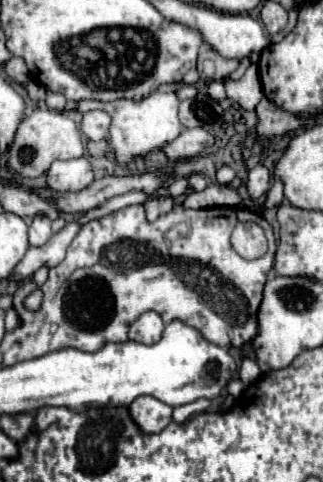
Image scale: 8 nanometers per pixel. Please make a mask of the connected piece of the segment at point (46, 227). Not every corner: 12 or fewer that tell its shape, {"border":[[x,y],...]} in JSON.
{"border":[[36,215],[30,245],[42,247],[52,237],[50,219]]}

